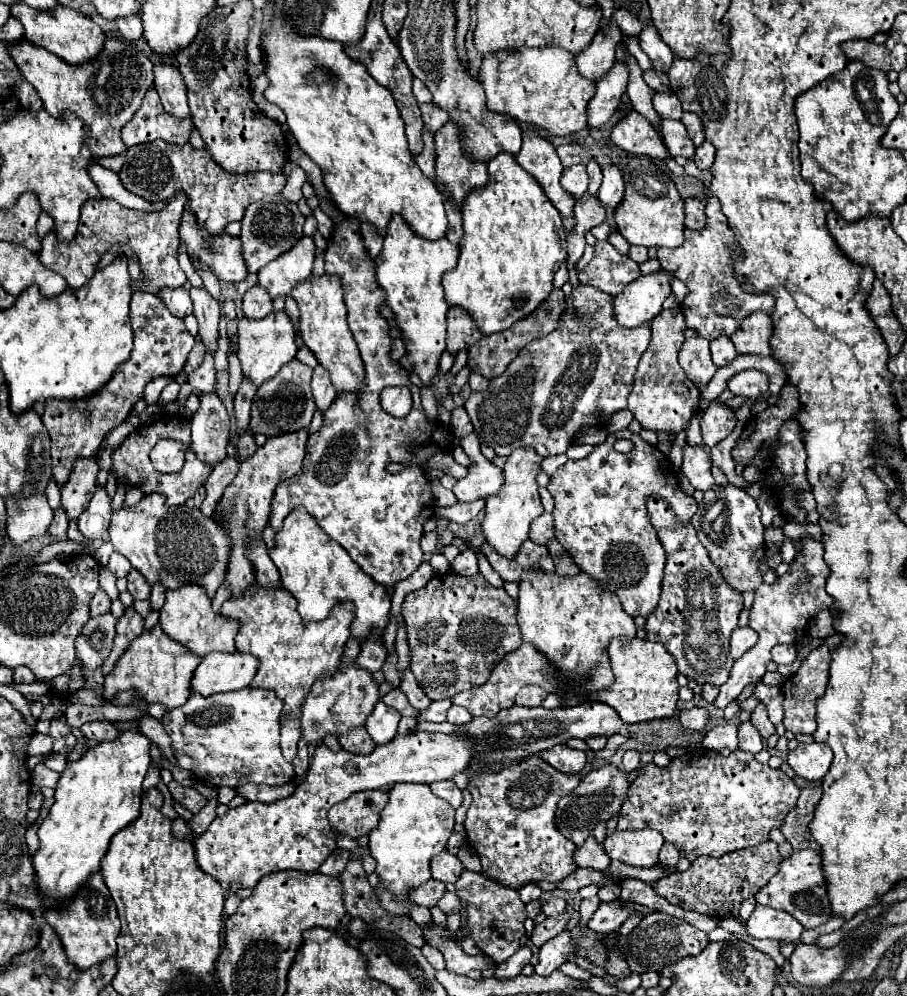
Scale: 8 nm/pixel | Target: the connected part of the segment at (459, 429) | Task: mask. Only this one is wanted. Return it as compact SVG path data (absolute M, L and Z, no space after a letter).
M455 407L451 411L451 431L457 435L457 437L465 437L469 433L473 433L473 425L469 421L469 415L463 407Z

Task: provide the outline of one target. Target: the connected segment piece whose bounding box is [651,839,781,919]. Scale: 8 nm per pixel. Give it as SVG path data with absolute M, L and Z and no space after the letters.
M767 839L759 845L739 849L723 857L697 857L687 871L675 871L673 875L651 883L651 887L657 895L665 897L671 905L677 905L681 909L709 915L715 919L737 917L741 903L753 897L763 885L767 885L769 877L777 873L779 863L781 855L777 851L777 843Z

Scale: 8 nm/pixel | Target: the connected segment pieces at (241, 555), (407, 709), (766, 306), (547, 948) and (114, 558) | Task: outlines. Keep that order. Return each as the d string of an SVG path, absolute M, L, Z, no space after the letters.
M301 429L301 433L285 433L267 439L263 447L257 447L257 451L239 463L239 473L229 483L215 507L213 519L215 523L229 535L231 539L231 553L229 553L229 567L225 575L225 585L231 589L231 597L243 597L245 591L255 585L255 569L251 559L245 555L247 551L247 539L261 539L263 529L267 527L267 519L271 513L271 499L275 493L275 487L293 477L301 469L301 461L305 457L305 445L307 445L307 429Z
M391 689L391 691L383 697L383 703L389 705L389 707L393 707L393 709L397 709L401 715L409 715L409 717L413 717L413 719L419 717L419 711L409 705L409 701L407 701L407 697L405 697L405 693L403 693L401 689Z
M717 197L707 199L707 225L703 231L687 231L683 245L669 249L661 247L657 259L661 261L663 269L669 269L675 273L677 279L681 279L689 287L689 295L681 303L681 311L685 315L687 327L695 329L699 337L705 339L717 339L717 337L731 337L741 321L751 315L753 311L765 311L771 315L775 307L773 295L755 295L743 289L741 277L735 273L735 249L737 239L735 233L731 231L727 217L721 211L721 203Z
M567 931L559 933L553 941L545 943L539 949L539 963L535 967L535 973L541 977L551 975L561 963L565 963L565 957L573 955L573 953L577 953L577 949L575 949L569 933Z
M111 553L111 559L109 559L107 567L115 577L127 577L127 573L131 571L131 565L129 565L127 557L123 557L121 553Z

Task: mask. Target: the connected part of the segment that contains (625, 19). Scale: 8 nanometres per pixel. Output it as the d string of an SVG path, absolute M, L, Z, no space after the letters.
M615 9L611 15L611 21L615 21L617 27L621 29L621 33L627 37L639 37L639 29L643 29L639 19L625 9Z

